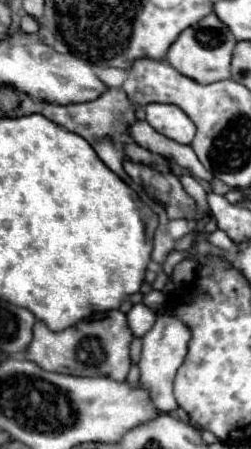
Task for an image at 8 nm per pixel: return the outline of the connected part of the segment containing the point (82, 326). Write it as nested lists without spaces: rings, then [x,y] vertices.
[[[115,309],[103,317],[79,321],[75,327],[65,331],[49,331],[43,321],[35,323],[35,341],[25,349],[27,361],[35,361],[41,369],[49,373],[65,373],[65,375],[79,375],[79,377],[111,377],[115,381],[125,381],[131,369],[129,345],[133,341],[133,333],[127,327],[125,313]]]

